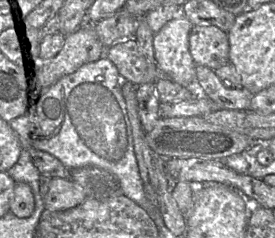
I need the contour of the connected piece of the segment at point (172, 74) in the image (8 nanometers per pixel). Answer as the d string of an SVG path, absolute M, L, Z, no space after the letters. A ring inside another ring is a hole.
M186 17L174 18L154 34L155 60L163 75L187 88L194 96L204 97L189 45L193 24Z

